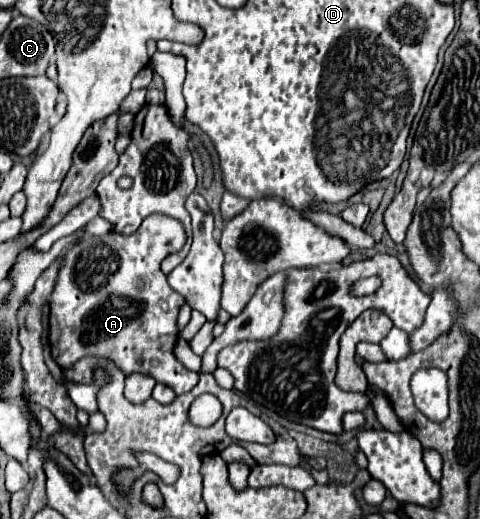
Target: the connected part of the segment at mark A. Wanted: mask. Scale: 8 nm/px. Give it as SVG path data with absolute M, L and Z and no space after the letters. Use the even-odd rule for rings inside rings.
M152 213L142 221L138 239L122 241L122 251L114 247L104 251L68 251L50 297L48 339L54 361L60 367L70 367L80 357L106 355L126 375L132 371L152 375L176 395L192 391L198 383L198 373L186 369L174 355L178 341L176 319L184 297L168 285L160 269L162 259L170 251L180 251L184 243L182 221ZM108 251L112 251L112 257Z

